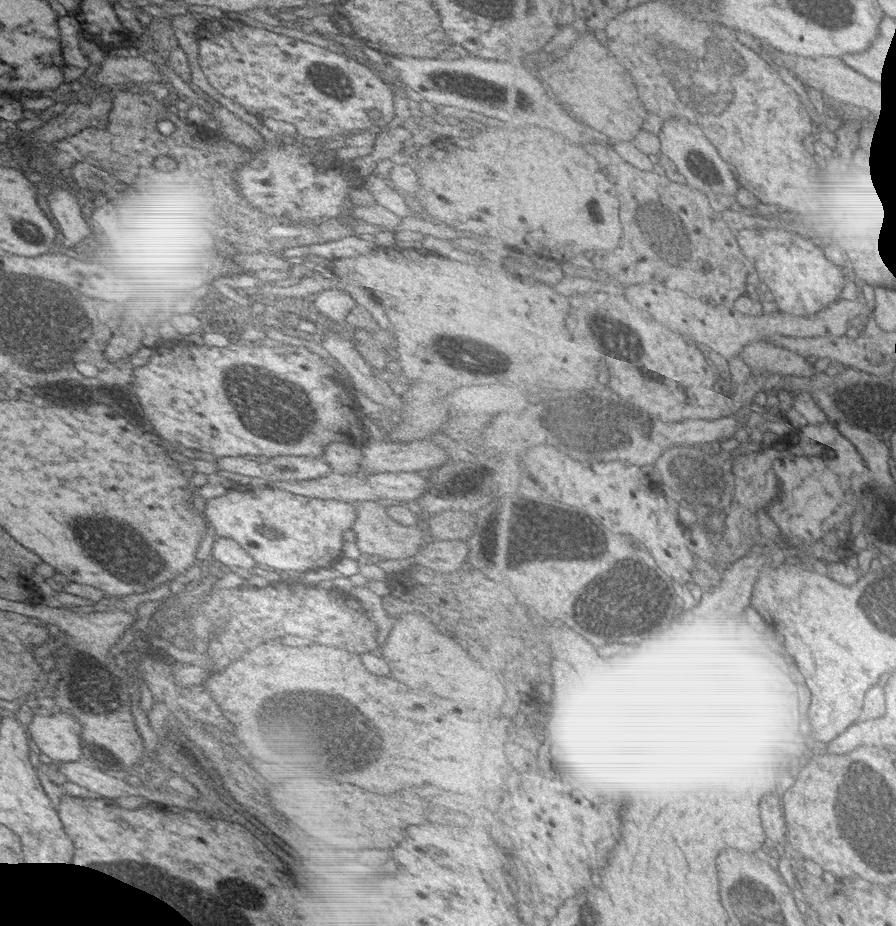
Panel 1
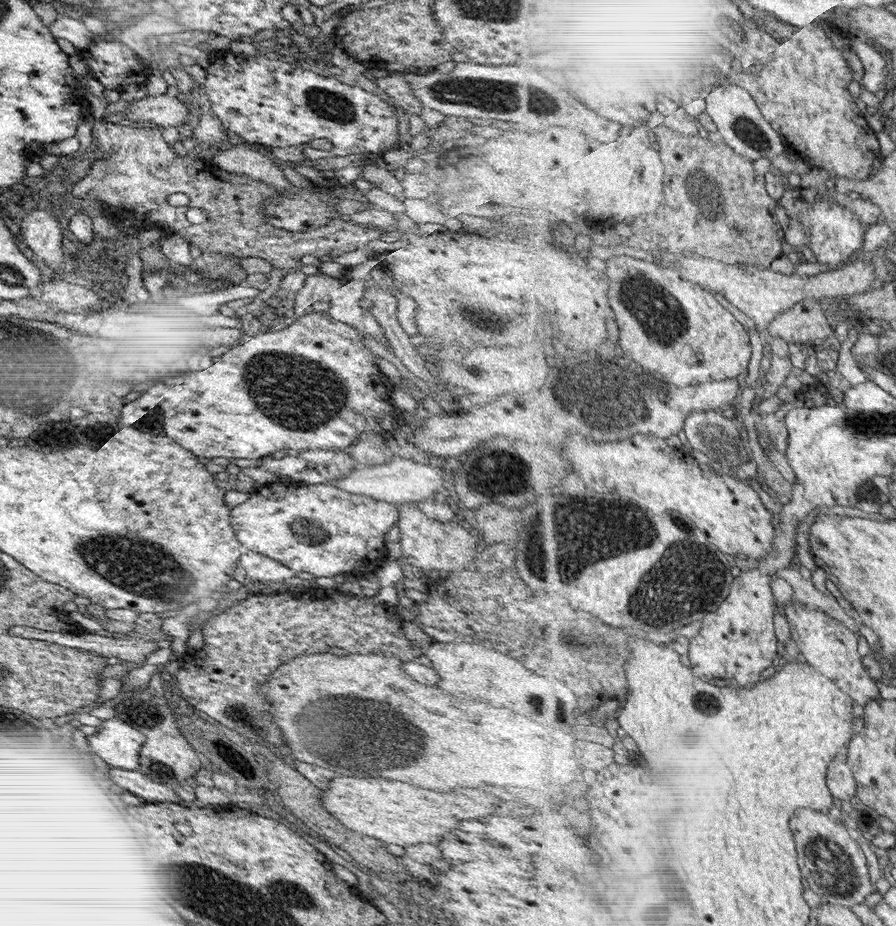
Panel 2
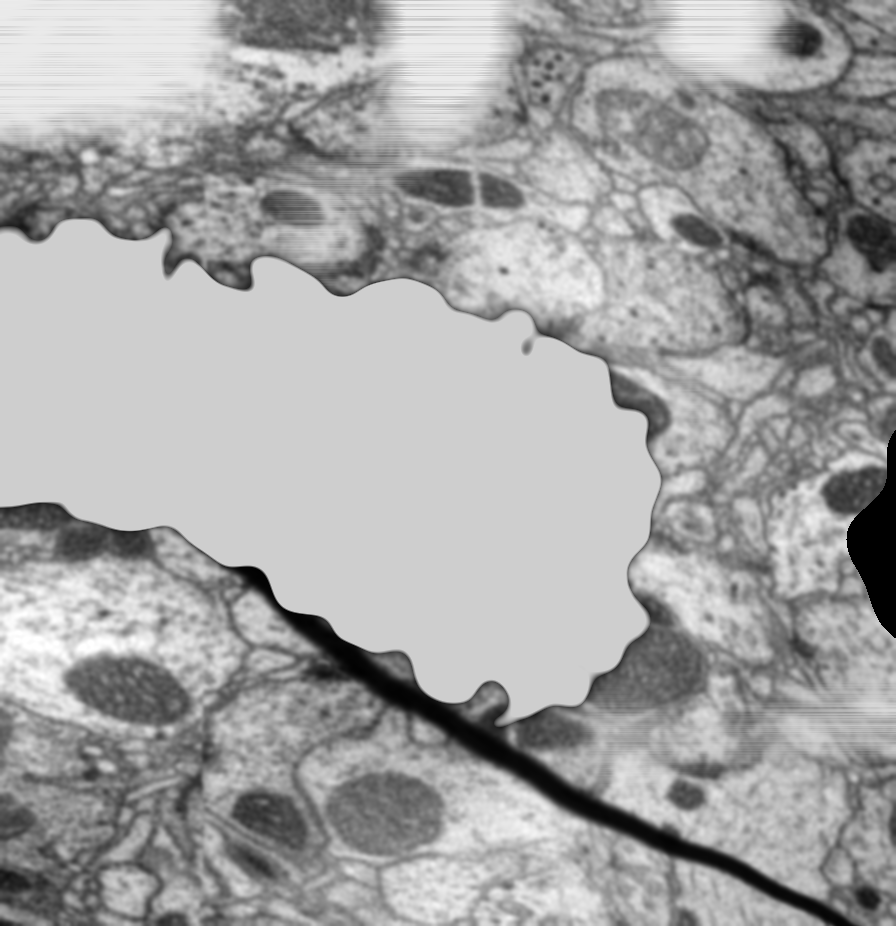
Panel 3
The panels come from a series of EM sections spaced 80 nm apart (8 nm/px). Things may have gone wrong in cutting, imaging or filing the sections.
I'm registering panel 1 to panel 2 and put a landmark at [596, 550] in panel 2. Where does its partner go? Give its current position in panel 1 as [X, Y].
[548, 551]

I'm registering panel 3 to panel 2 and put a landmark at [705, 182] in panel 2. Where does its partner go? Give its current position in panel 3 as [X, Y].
[651, 278]

